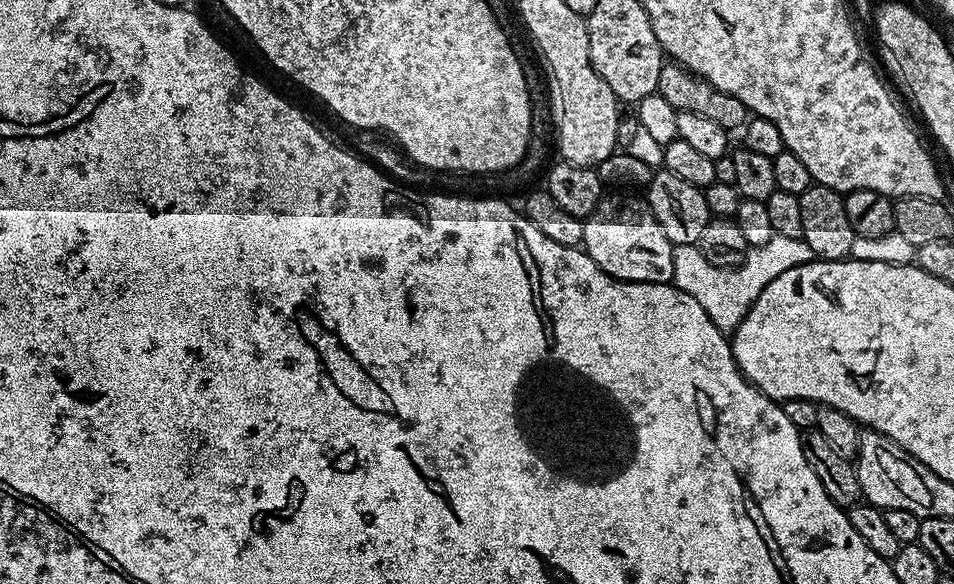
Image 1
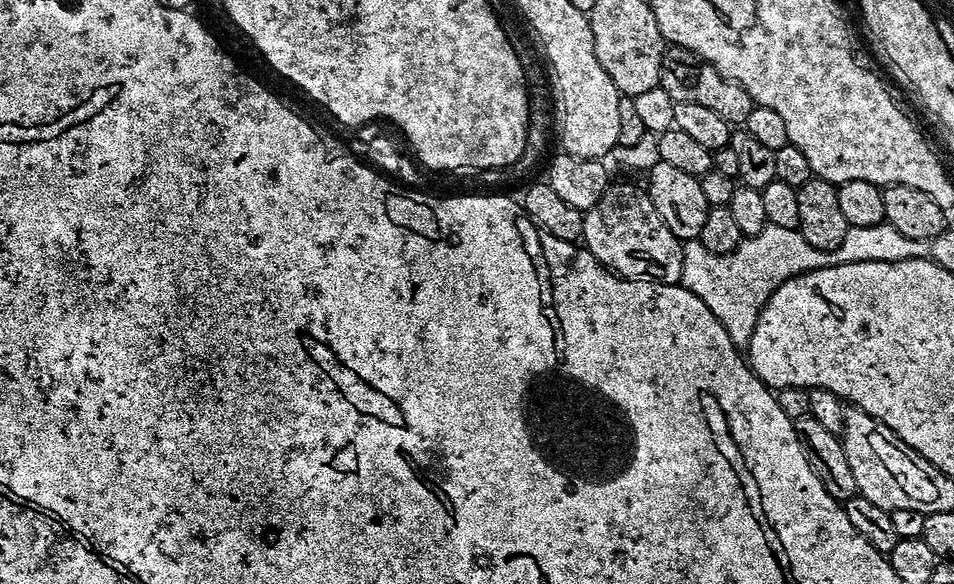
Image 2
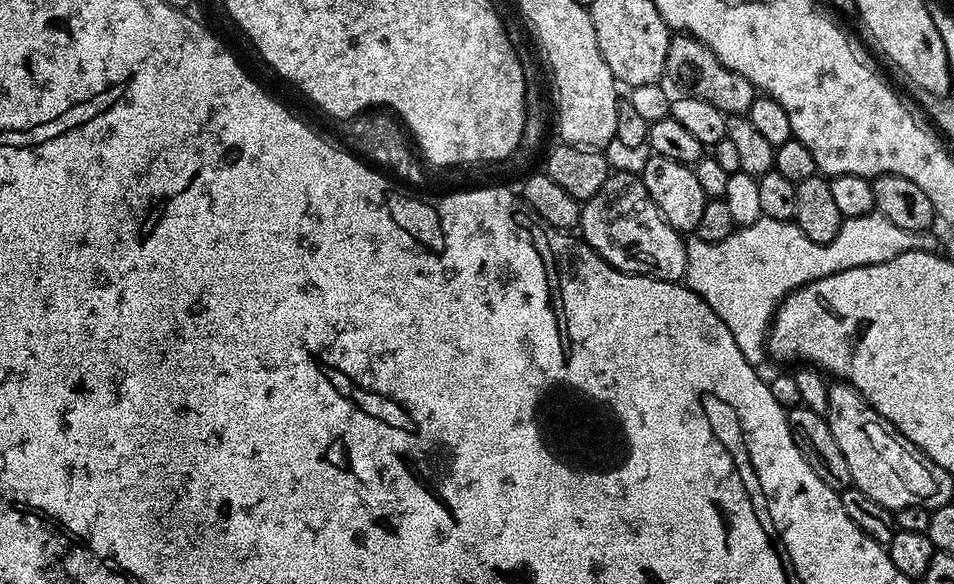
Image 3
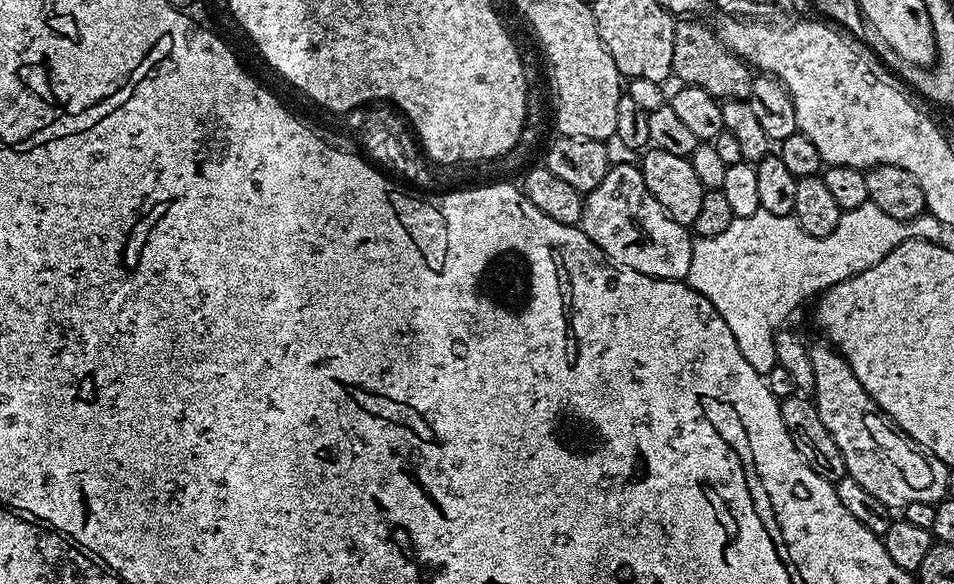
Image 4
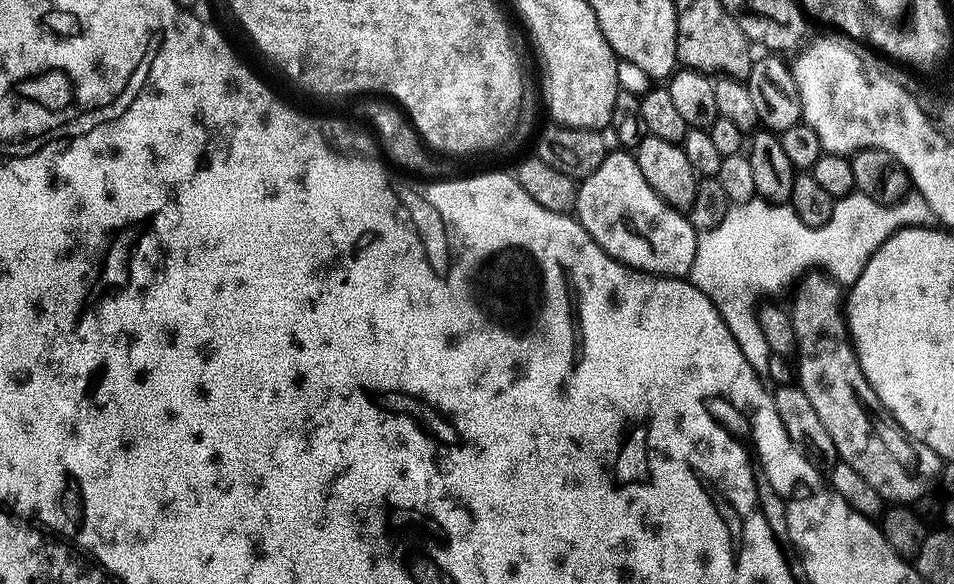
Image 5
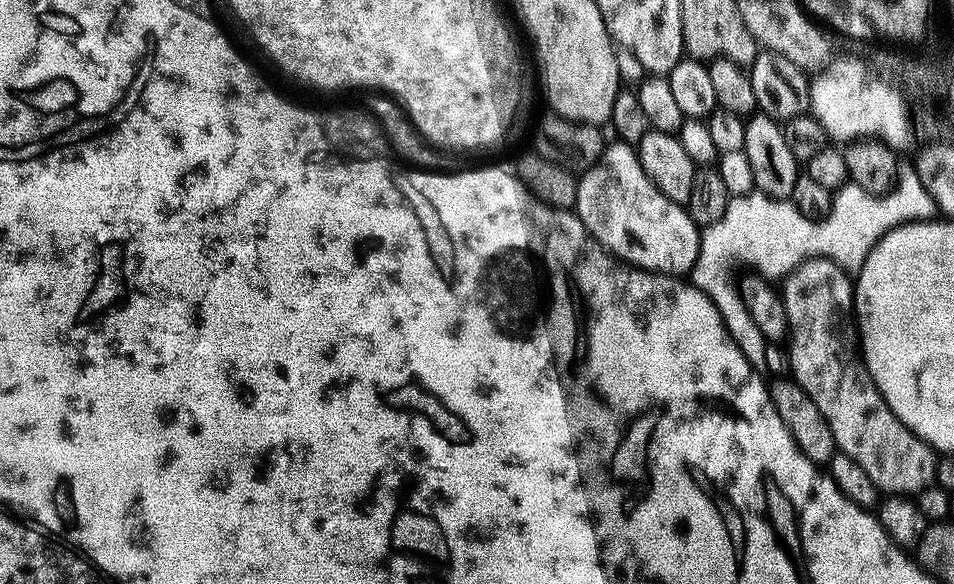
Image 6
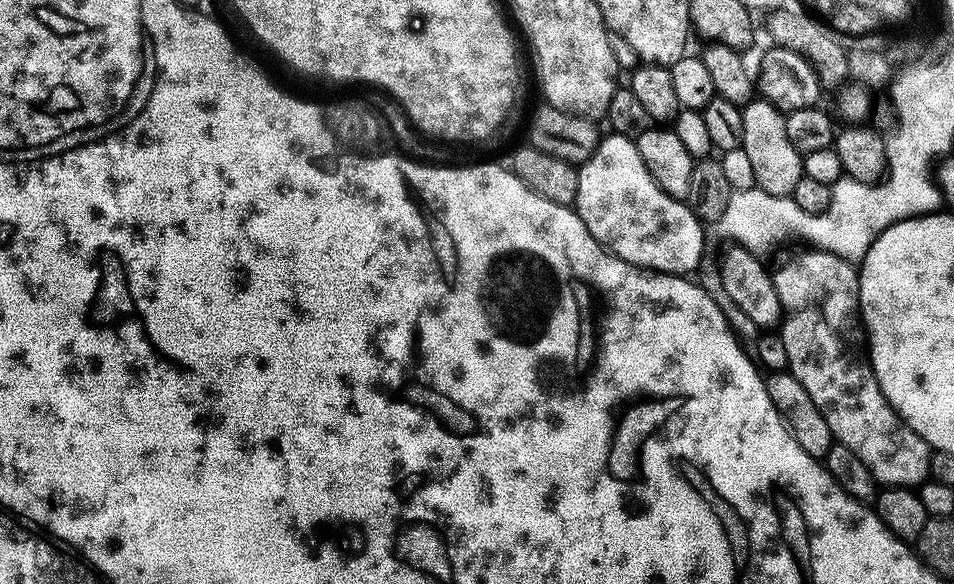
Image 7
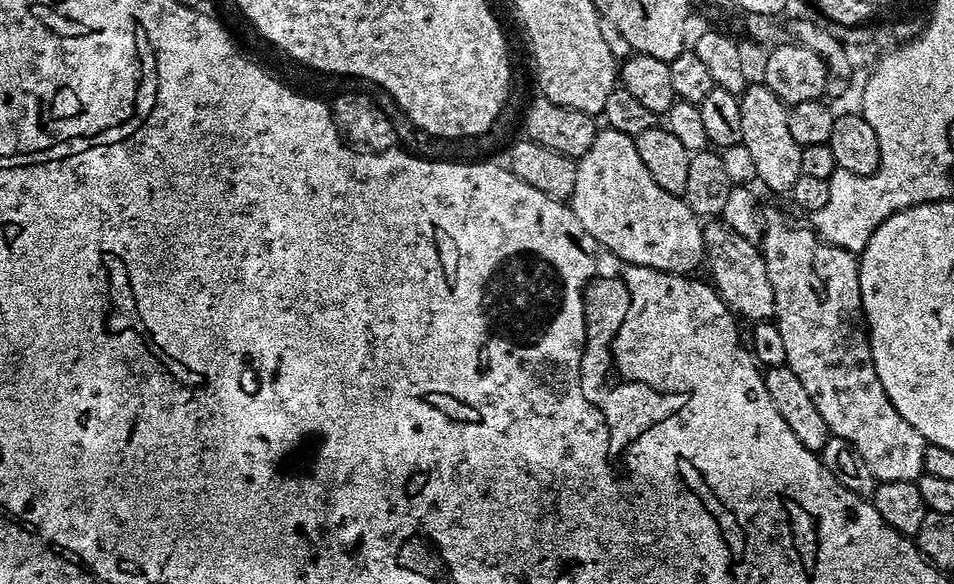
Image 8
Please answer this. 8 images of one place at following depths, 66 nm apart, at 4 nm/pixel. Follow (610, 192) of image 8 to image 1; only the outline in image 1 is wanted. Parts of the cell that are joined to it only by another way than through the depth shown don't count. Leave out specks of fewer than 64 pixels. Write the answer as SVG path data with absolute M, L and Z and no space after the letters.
M612 194L601 200L600 205L594 209L591 216L584 220L583 251L606 274L610 274L616 280L629 280L630 282L642 282L643 284L666 284L674 274L674 245L662 226L658 226L658 218L654 218L652 207L647 199L640 200L636 194Z

